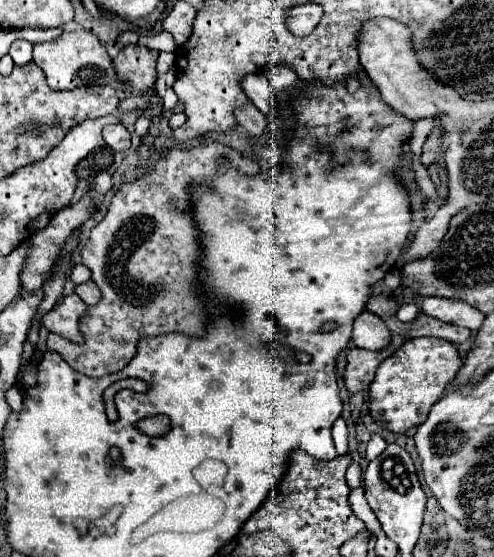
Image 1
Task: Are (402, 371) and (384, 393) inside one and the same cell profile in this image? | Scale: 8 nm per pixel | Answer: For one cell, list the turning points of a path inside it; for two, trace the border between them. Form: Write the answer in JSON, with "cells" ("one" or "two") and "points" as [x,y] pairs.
{"cells":"one","points":[[382,378]]}

